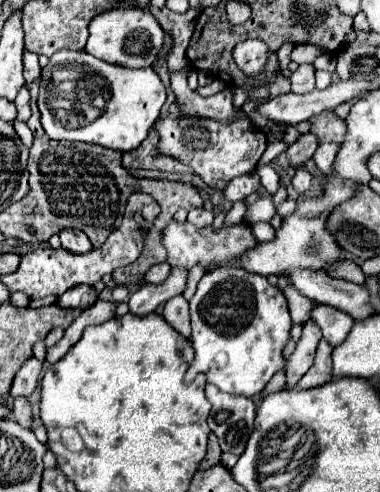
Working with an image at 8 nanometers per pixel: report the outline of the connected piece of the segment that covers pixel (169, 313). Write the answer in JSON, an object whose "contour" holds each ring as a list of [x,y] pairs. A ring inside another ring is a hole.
{"contour":[[[177,296],[175,300],[169,300],[163,310],[163,318],[185,338],[191,336],[189,326],[189,302],[183,296]]]}

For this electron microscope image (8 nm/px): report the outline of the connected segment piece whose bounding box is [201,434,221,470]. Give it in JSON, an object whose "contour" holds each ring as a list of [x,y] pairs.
{"contour":[[[209,434],[209,450],[207,450],[205,460],[201,462],[201,470],[207,470],[207,468],[211,468],[211,466],[215,466],[219,462],[221,462],[221,448],[217,444],[217,438]]]}

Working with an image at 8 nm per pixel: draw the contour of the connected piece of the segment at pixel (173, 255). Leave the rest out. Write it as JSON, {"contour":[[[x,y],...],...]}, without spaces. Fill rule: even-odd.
{"contour":[[[171,220],[169,228],[165,230],[163,236],[163,244],[167,248],[167,262],[175,268],[191,268],[195,264],[207,266],[211,262],[225,262],[225,260],[233,260],[237,256],[241,256],[241,252],[253,248],[257,242],[251,234],[251,226],[249,224],[239,224],[239,226],[223,226],[219,232],[215,232],[213,228],[205,228],[205,230],[197,230],[193,224],[185,222],[179,224],[175,220]]]}

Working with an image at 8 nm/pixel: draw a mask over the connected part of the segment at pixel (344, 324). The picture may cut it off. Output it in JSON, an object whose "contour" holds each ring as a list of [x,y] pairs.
{"contour":[[[315,304],[311,310],[311,320],[319,324],[323,330],[323,338],[331,344],[337,346],[345,340],[347,332],[351,330],[351,316],[345,316],[341,310],[325,304]]]}

